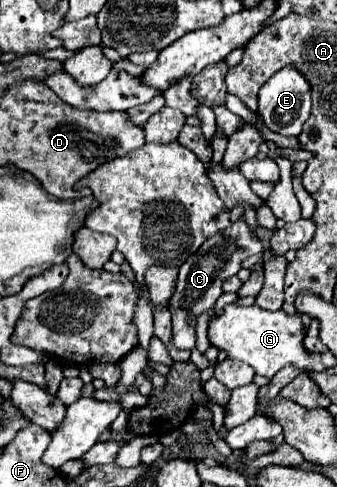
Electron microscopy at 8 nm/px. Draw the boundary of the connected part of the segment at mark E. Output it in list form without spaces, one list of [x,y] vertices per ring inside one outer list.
[[[283,67],[281,71],[277,71],[259,91],[259,109],[257,109],[263,119],[265,125],[281,135],[293,135],[297,137],[303,129],[303,123],[309,119],[309,111],[311,111],[311,87],[309,81],[301,75],[301,71],[297,71],[297,67]]]

